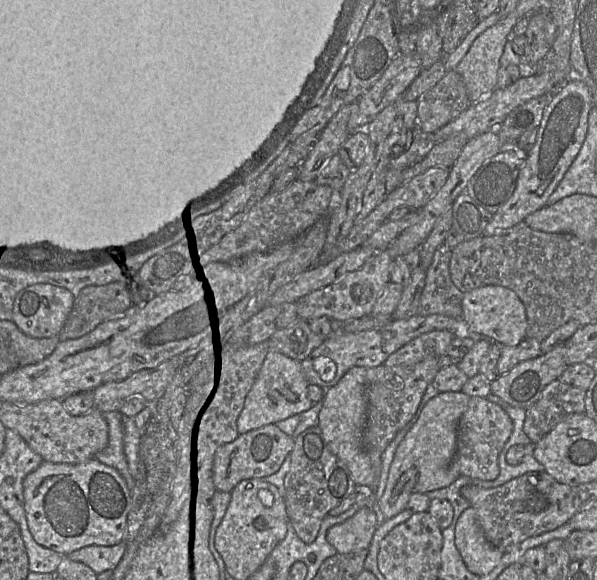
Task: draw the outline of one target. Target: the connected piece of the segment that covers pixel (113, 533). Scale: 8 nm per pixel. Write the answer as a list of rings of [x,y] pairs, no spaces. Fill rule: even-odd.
[[[97,459],[81,464],[43,461],[23,480],[23,495],[28,527],[35,541],[64,556],[87,546],[114,546],[124,541],[127,517],[132,509],[130,490],[120,473]]]

